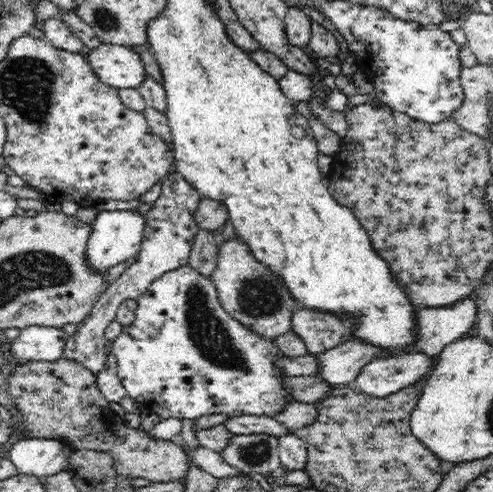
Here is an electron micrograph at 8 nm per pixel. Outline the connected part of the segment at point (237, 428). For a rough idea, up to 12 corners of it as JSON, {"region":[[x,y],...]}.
{"region":[[242,415],[223,426],[236,435],[283,437],[289,429],[274,417]]}

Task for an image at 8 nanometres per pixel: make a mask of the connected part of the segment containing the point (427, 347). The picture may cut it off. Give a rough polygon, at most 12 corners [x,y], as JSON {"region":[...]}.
{"region":[[476,291],[415,309],[415,343],[432,361],[476,322]]}

